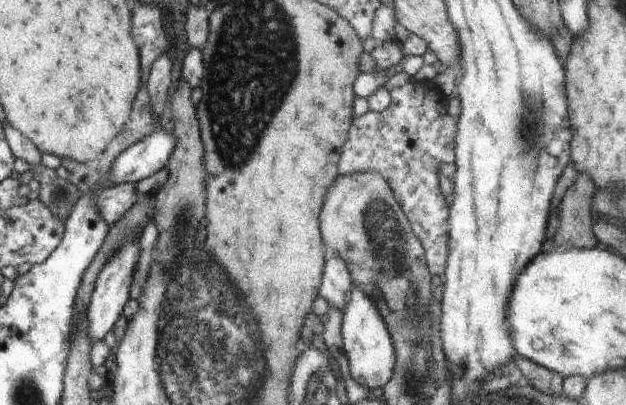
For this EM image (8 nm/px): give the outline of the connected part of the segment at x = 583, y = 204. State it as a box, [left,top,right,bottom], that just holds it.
[552,173,600,251]

